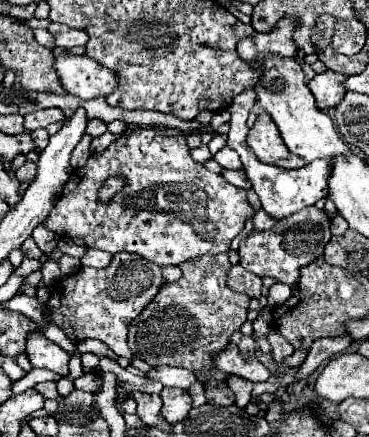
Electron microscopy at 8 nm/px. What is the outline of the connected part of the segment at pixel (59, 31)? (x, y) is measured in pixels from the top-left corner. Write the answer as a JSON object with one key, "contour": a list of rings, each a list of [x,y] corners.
{"contour":[[[53,24],[47,28],[47,32],[51,32],[55,36],[55,46],[59,48],[73,48],[73,46],[85,46],[89,36],[83,30],[75,30],[63,24]]]}

